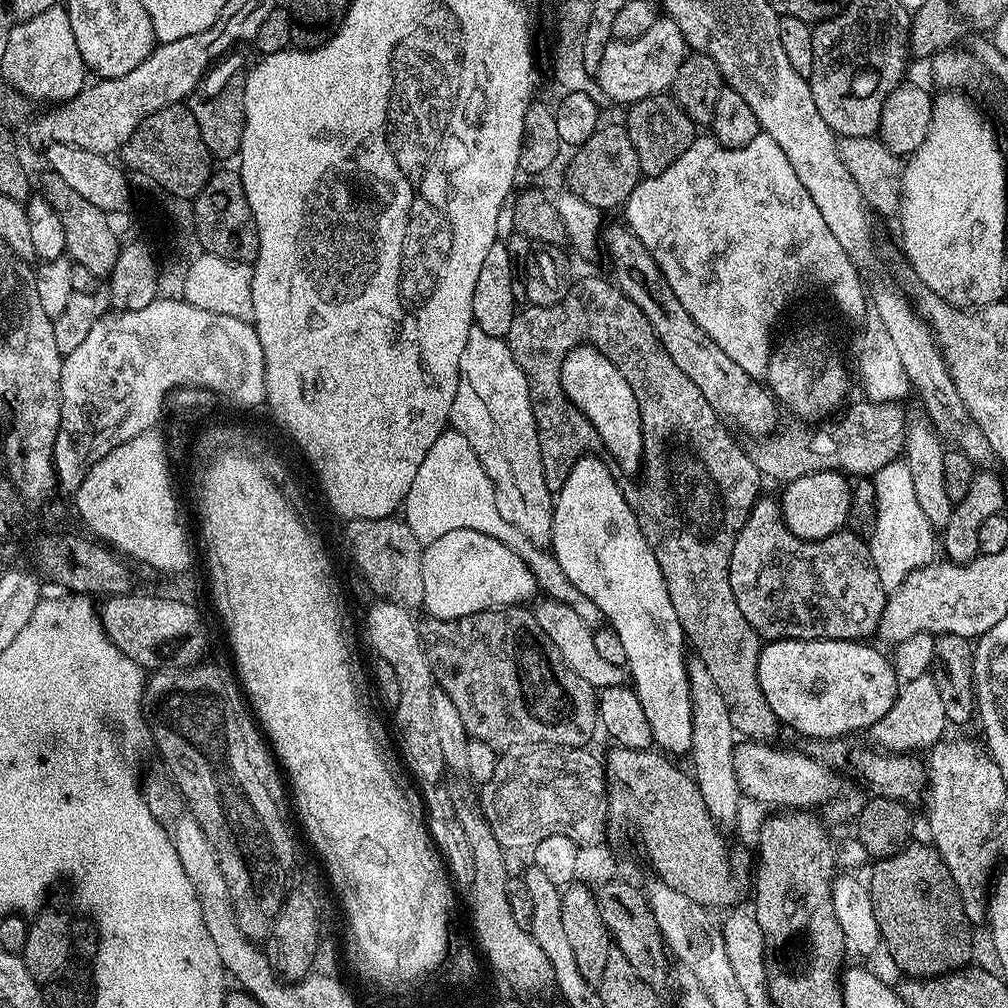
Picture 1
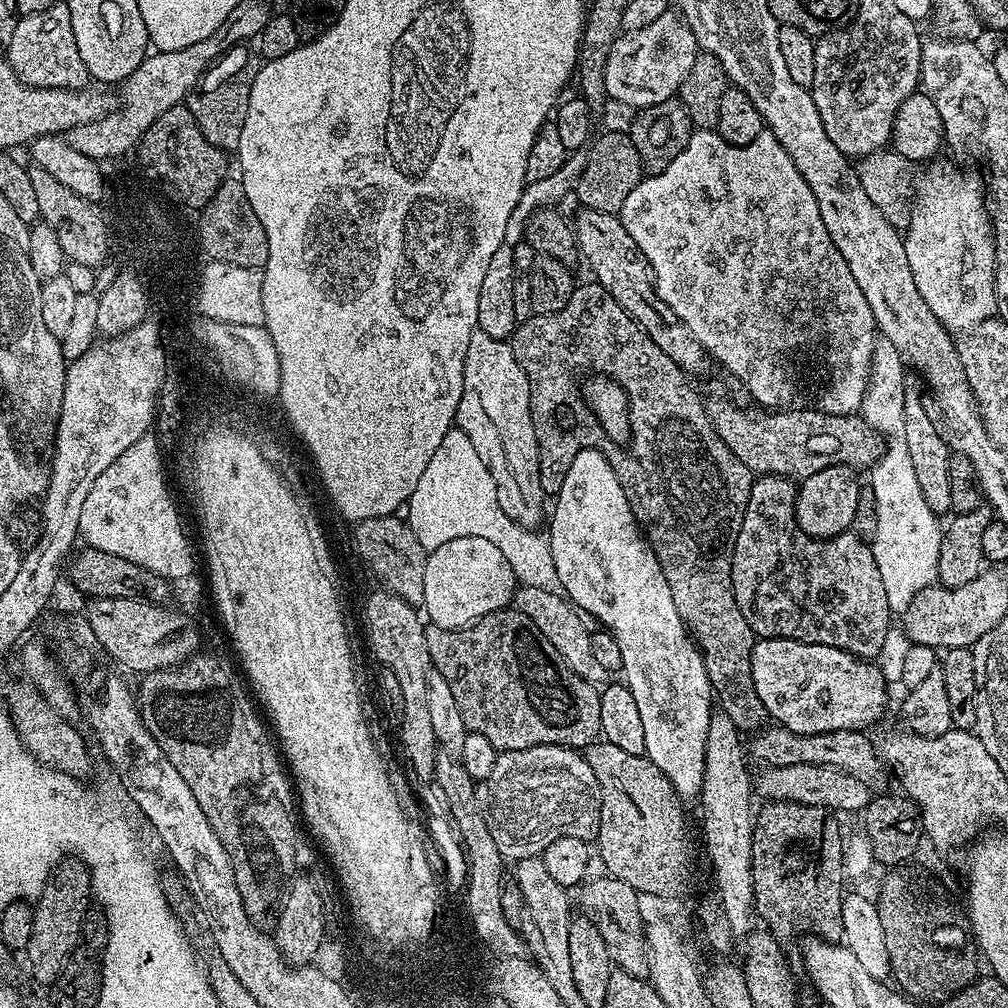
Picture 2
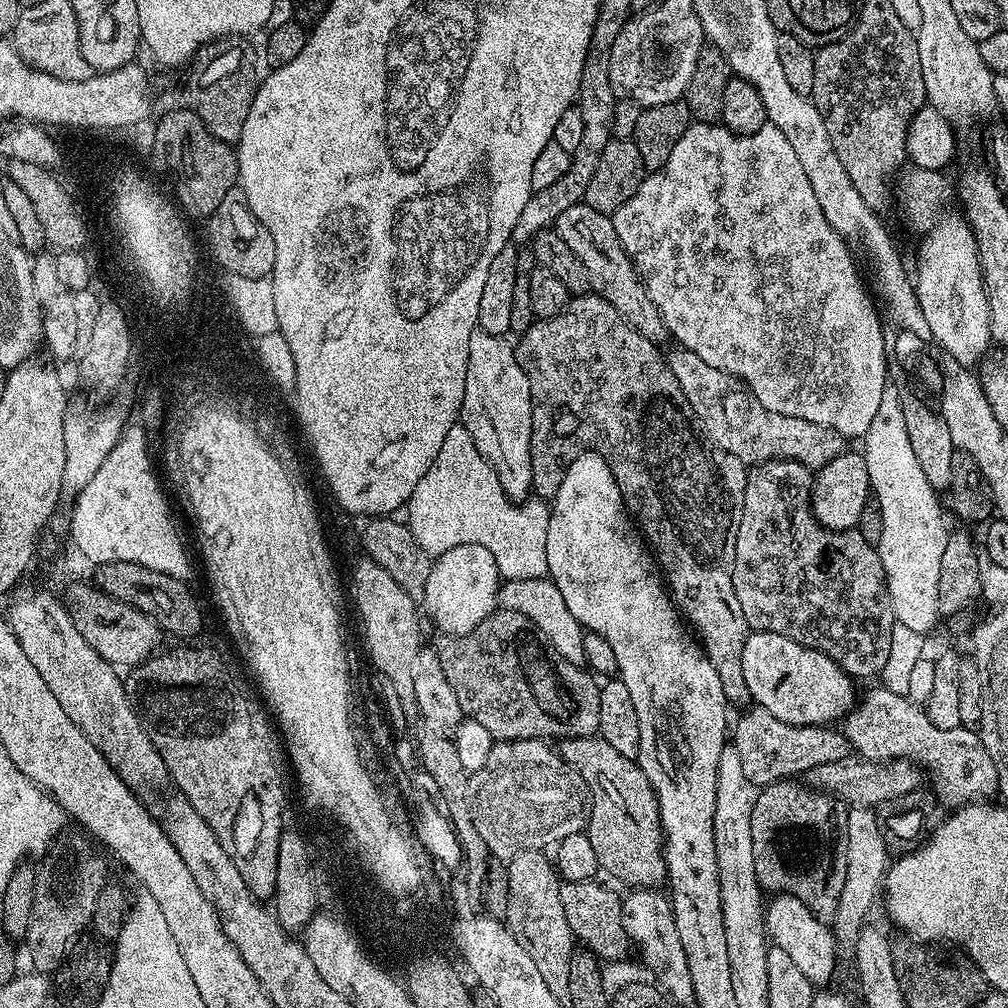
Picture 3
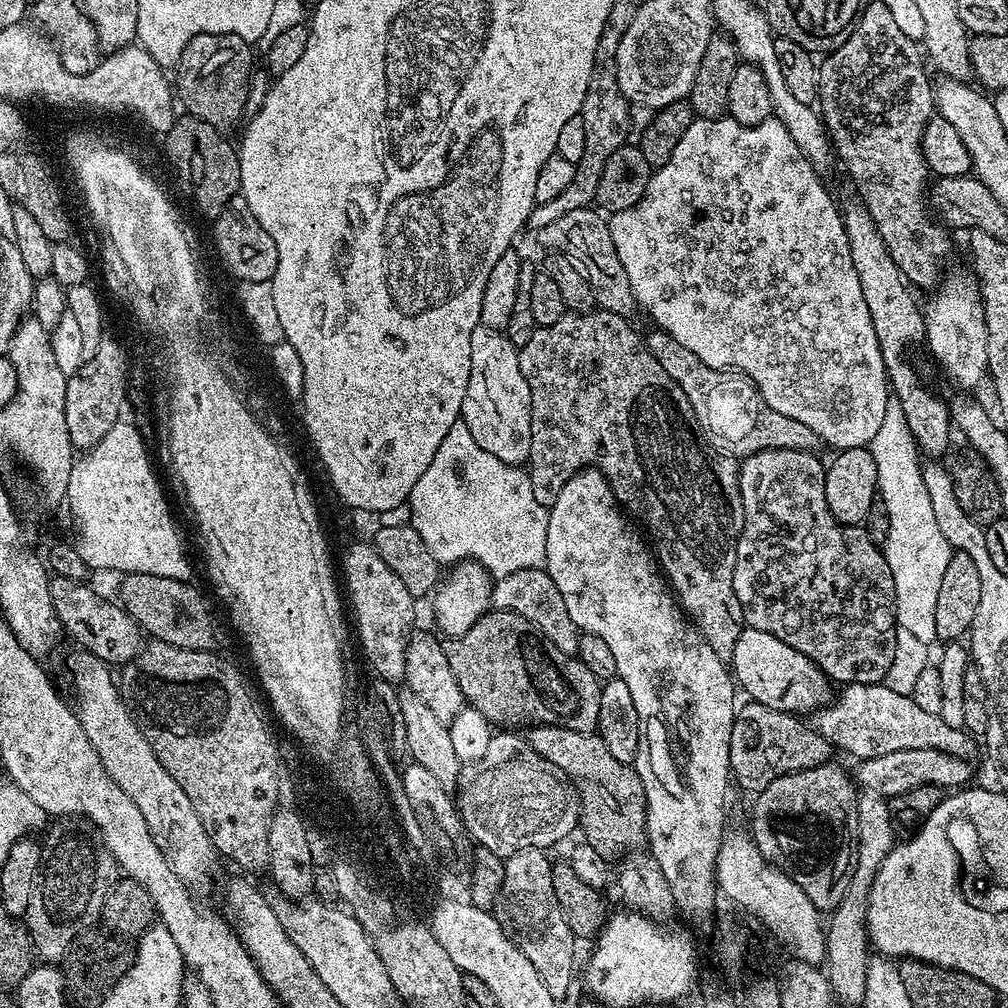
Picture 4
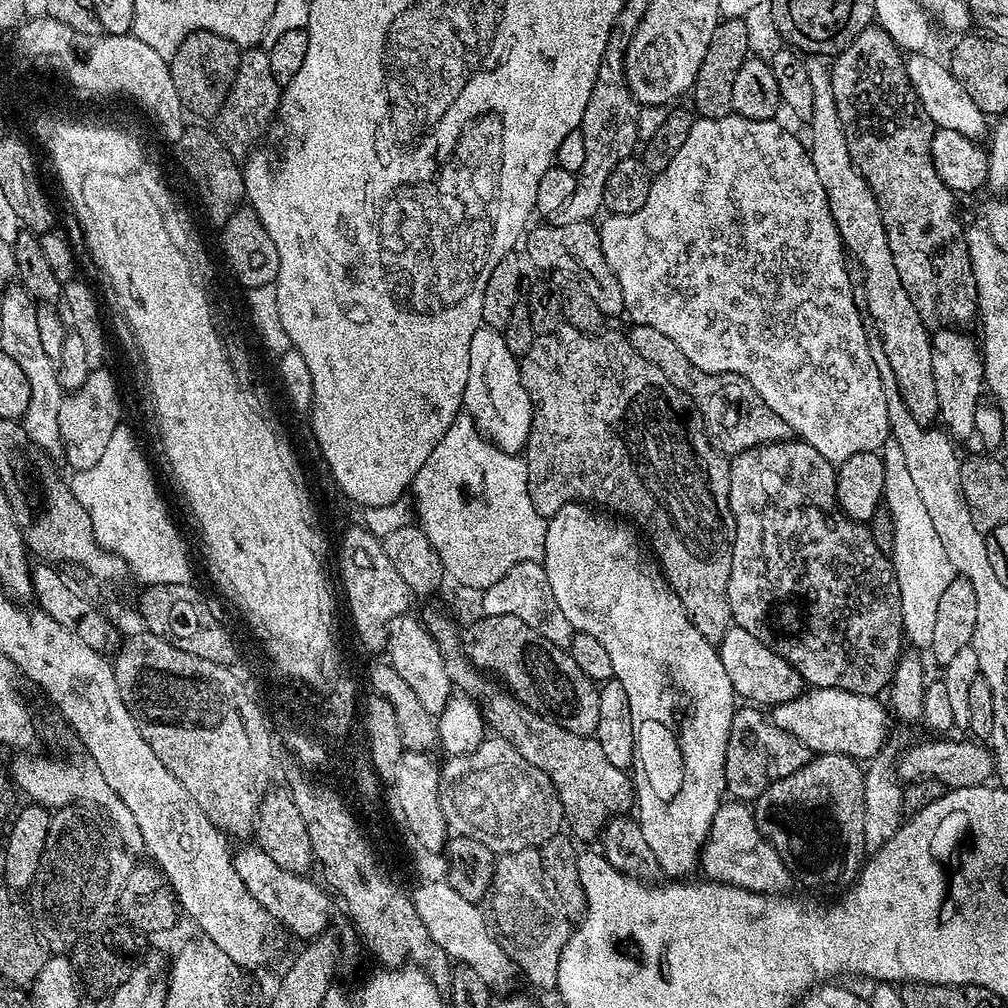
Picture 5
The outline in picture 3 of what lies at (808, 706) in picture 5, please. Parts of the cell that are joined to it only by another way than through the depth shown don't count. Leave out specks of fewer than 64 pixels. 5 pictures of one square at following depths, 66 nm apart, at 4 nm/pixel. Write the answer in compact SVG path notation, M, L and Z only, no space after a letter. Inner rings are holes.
M876 686L865 700L863 697L844 717L842 731L851 749L863 759L881 762L911 760L927 775L929 772L936 787L936 796L948 810L984 802L997 795L1000 786L998 770L994 766L994 758L990 758L980 740L979 731L963 726L934 726L921 705L912 703L907 696L891 693L883 686Z

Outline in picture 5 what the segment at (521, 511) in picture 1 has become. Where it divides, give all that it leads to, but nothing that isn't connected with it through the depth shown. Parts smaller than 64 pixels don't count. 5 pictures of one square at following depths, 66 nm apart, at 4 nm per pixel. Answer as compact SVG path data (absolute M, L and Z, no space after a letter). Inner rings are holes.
M481 326L470 338L470 378L466 378L463 411L476 421L476 428L504 452L523 453L532 429L532 403L522 386L520 362L504 341L499 328Z

